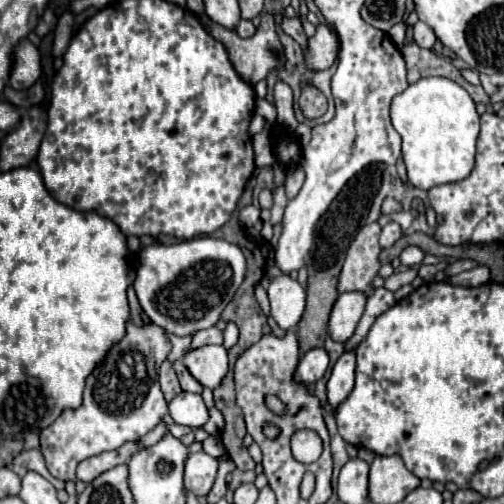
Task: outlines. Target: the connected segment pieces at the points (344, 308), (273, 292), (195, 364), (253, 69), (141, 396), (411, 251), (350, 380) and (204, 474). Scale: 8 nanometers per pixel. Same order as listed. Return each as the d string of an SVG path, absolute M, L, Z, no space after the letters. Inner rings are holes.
M344 292L338 296L330 314L330 336L336 342L346 342L354 336L354 330L364 314L368 296L364 292Z
M288 274L278 276L268 286L272 318L282 330L296 328L306 308L306 290Z
M202 346L198 350L190 350L184 356L184 364L188 372L210 390L216 390L226 372L228 372L228 356L224 346Z
M202 14L202 22L204 22L206 30L226 46L226 50L228 50L228 54L230 54L230 60L232 60L234 68L238 70L238 74L240 74L246 82L256 84L256 82L264 80L272 70L278 70L278 68L284 66L284 62L286 62L284 46L282 46L282 60L280 60L280 38L278 38L278 34L276 34L274 16L272 16L272 14L264 14L264 20L260 22L256 34L254 34L252 38L248 38L248 40L240 40L232 30L222 28L220 24L214 24L206 14Z
M132 322L128 324L126 336L86 380L82 406L78 410L66 410L54 426L48 426L40 434L40 450L54 478L76 482L76 468L82 460L142 438L162 420L168 412L168 404L158 386L158 368L168 352L170 342L160 326L146 324L138 328Z
M408 246L400 254L400 260L404 266L420 266L422 258L424 258L424 252L418 246Z
M346 350L332 368L328 380L328 402L336 408L354 388L354 372L356 372L356 350Z
M206 452L190 454L184 466L184 488L196 496L208 496L218 472L218 460Z

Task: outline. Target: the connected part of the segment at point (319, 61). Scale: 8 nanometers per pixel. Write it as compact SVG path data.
M318 24L316 34L308 42L308 52L306 52L308 68L312 70L330 68L338 56L338 44L340 44L338 34L330 26Z

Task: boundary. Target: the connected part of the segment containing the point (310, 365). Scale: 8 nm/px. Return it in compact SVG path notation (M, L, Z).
M312 348L302 356L296 376L300 380L304 380L306 384L314 384L324 376L324 372L328 368L328 362L330 362L330 358L328 358L326 348Z

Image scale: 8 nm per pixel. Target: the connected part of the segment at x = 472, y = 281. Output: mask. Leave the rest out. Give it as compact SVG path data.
M476 266L472 270L466 270L462 274L456 274L456 276L450 276L450 284L456 284L456 286L482 286L490 280L490 270L486 266Z

